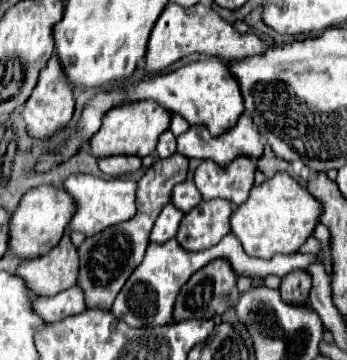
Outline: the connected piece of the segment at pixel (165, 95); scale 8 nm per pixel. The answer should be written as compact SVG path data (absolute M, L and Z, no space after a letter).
M209 57L207 61L197 61L191 65L185 65L177 71L171 73L163 73L163 75L155 75L149 77L141 83L135 85L113 85L107 91L97 93L95 97L91 97L83 109L83 115L77 123L77 129L71 133L69 141L59 147L59 151L55 155L43 155L39 159L39 163L33 167L33 173L45 173L61 163L65 163L67 159L71 159L75 153L81 151L83 143L89 143L91 137L101 129L101 121L105 117L107 111L111 111L117 105L123 103L131 103L131 101L157 101L163 107L171 109L173 113L179 113L181 117L185 117L189 121L189 125L199 125L199 127L207 127L211 137L219 137L223 133L227 133L229 129L233 129L243 113L243 105L241 105L241 91L237 89L237 81L233 81L233 75L227 69L225 59L219 57Z

